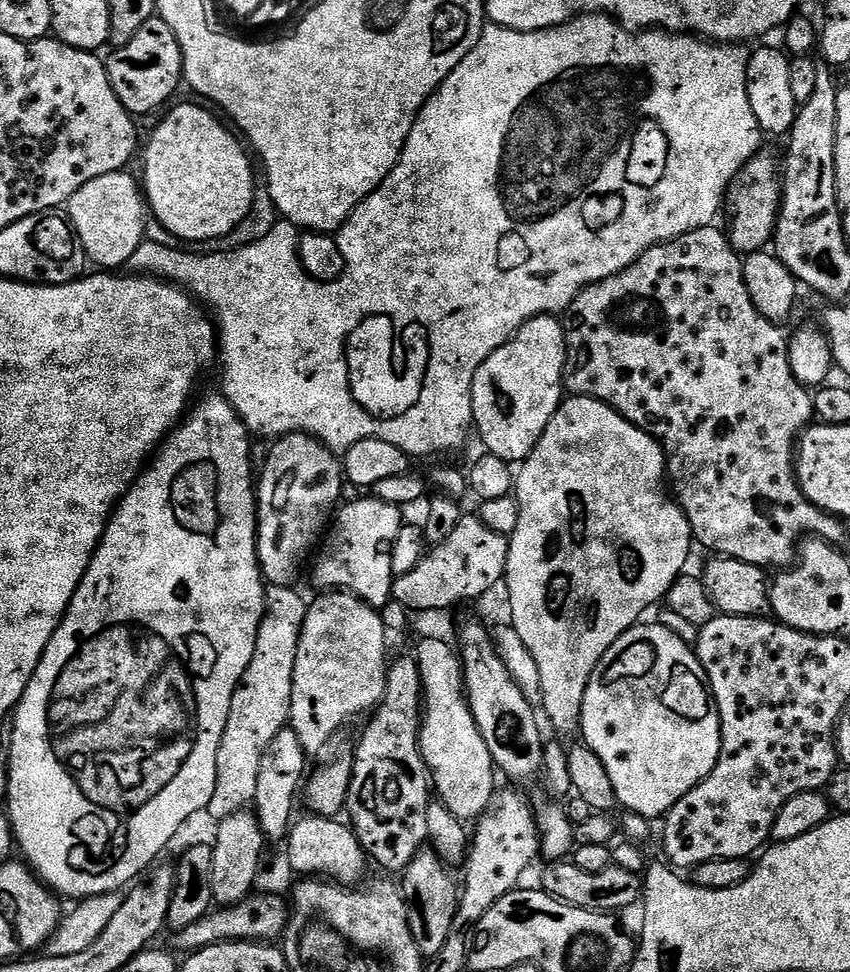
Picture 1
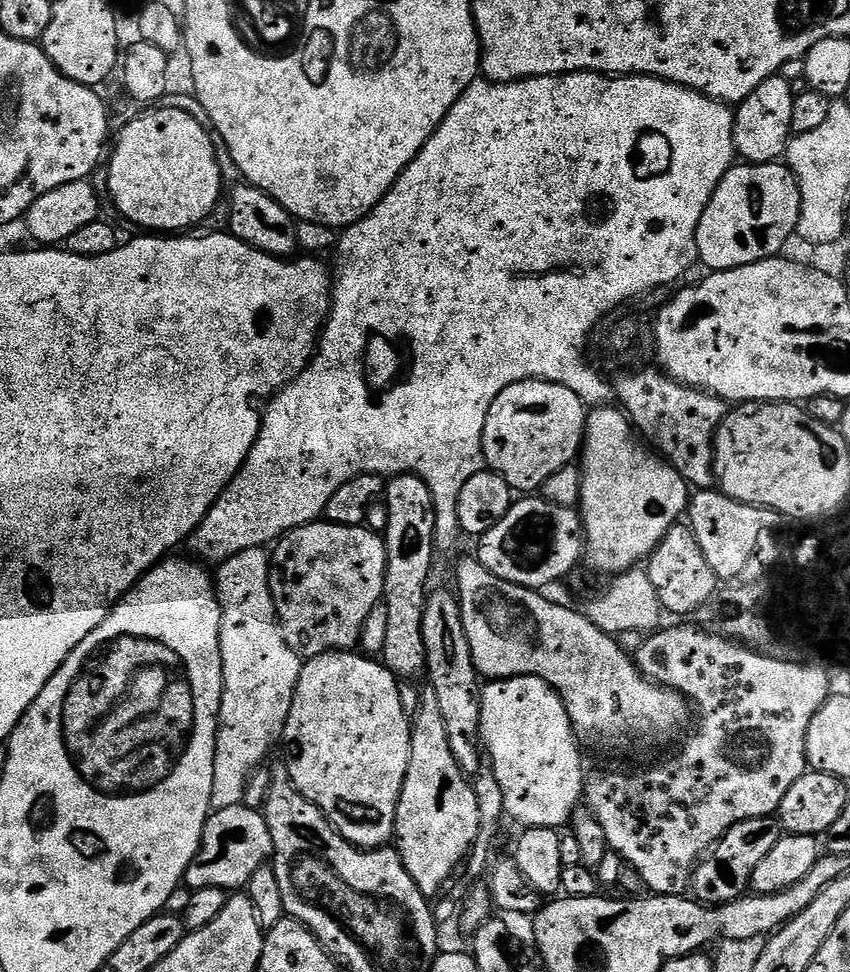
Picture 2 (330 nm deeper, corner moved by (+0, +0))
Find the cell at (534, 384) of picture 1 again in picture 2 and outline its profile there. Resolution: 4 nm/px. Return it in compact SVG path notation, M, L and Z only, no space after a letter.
M523 380L506 386L494 398L490 414L486 414L486 430L482 434L484 463L503 476L517 493L535 493L543 489L554 470L562 470L562 466L581 455L587 421L582 398L566 386L549 380Z

